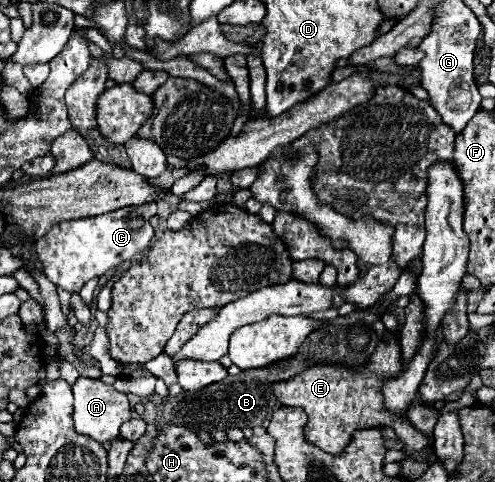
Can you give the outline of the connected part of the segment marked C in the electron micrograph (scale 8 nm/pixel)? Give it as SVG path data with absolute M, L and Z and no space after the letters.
M151 202L53 226L43 238L39 238L39 242L35 242L37 258L43 266L43 272L57 288L63 288L71 294L79 292L85 282L105 276L109 270L119 268L123 262L135 260L135 256L141 256L149 248L155 236L149 220L155 214L157 204Z

